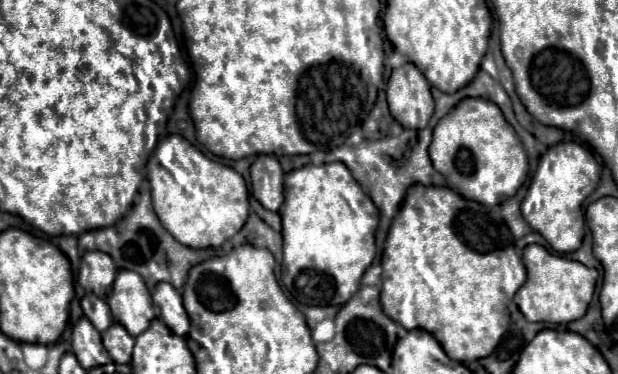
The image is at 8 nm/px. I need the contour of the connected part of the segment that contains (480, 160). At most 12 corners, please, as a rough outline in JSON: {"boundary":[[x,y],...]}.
{"boundary":[[464,98],[434,128],[448,186],[496,206],[528,160],[500,108]]}

